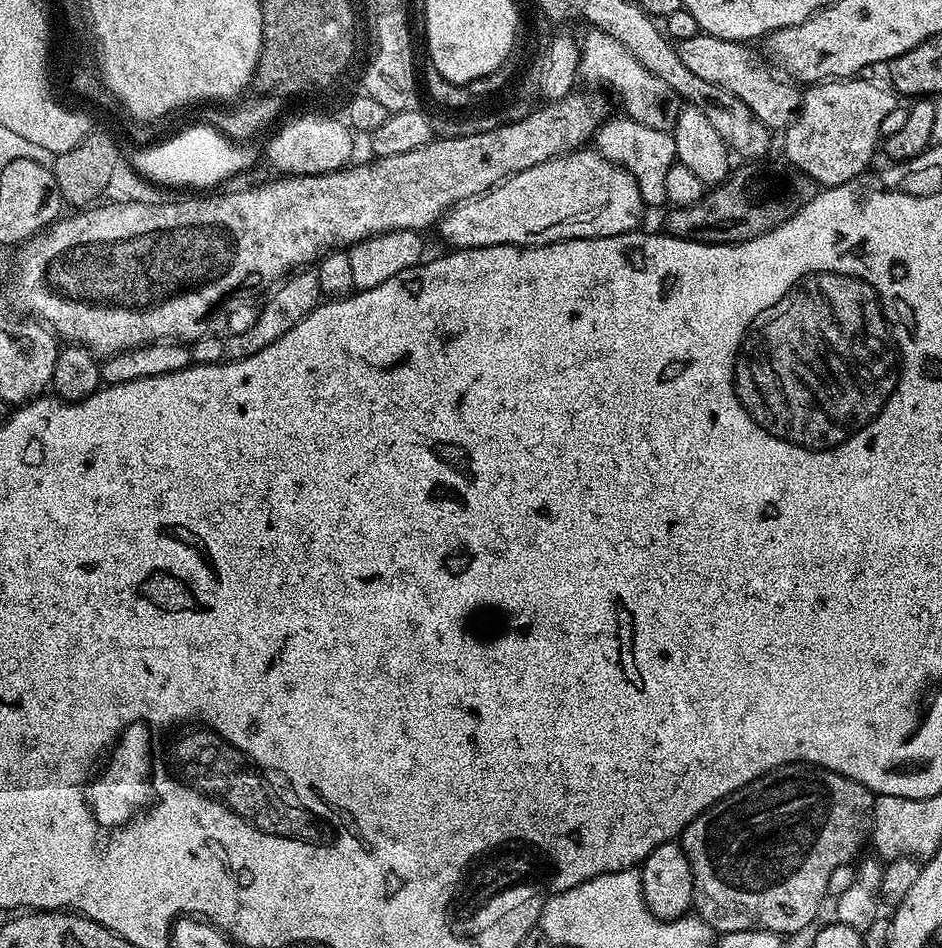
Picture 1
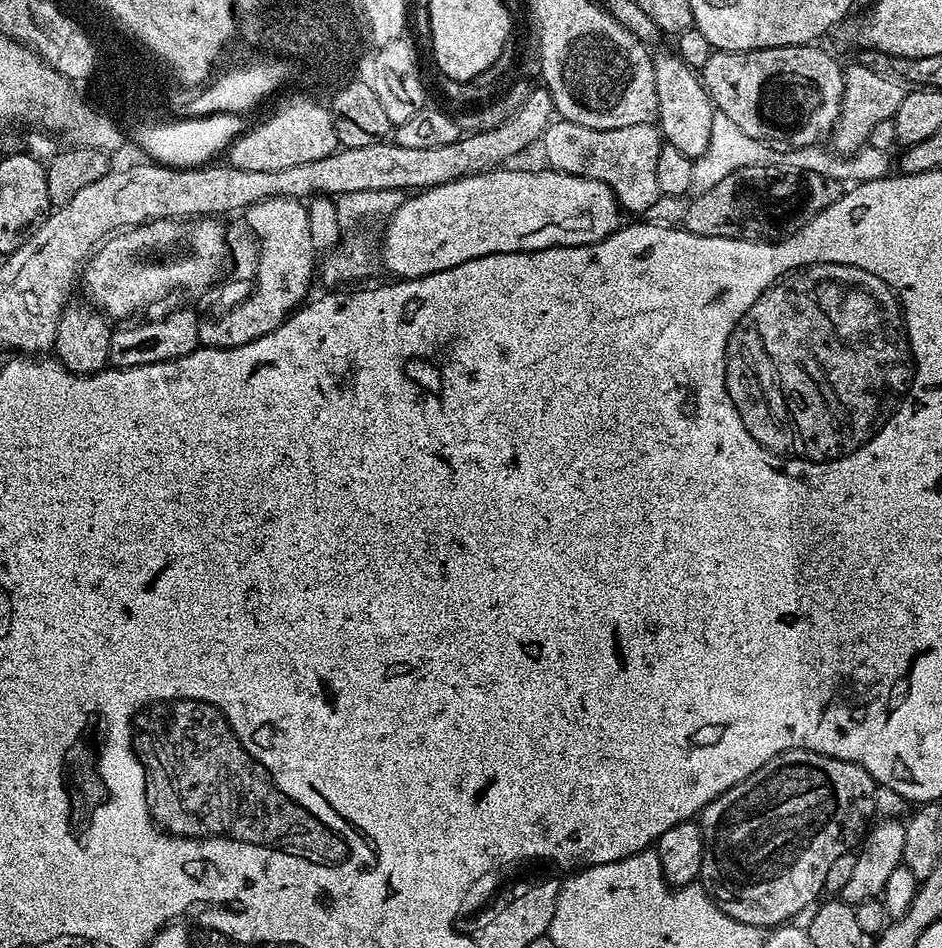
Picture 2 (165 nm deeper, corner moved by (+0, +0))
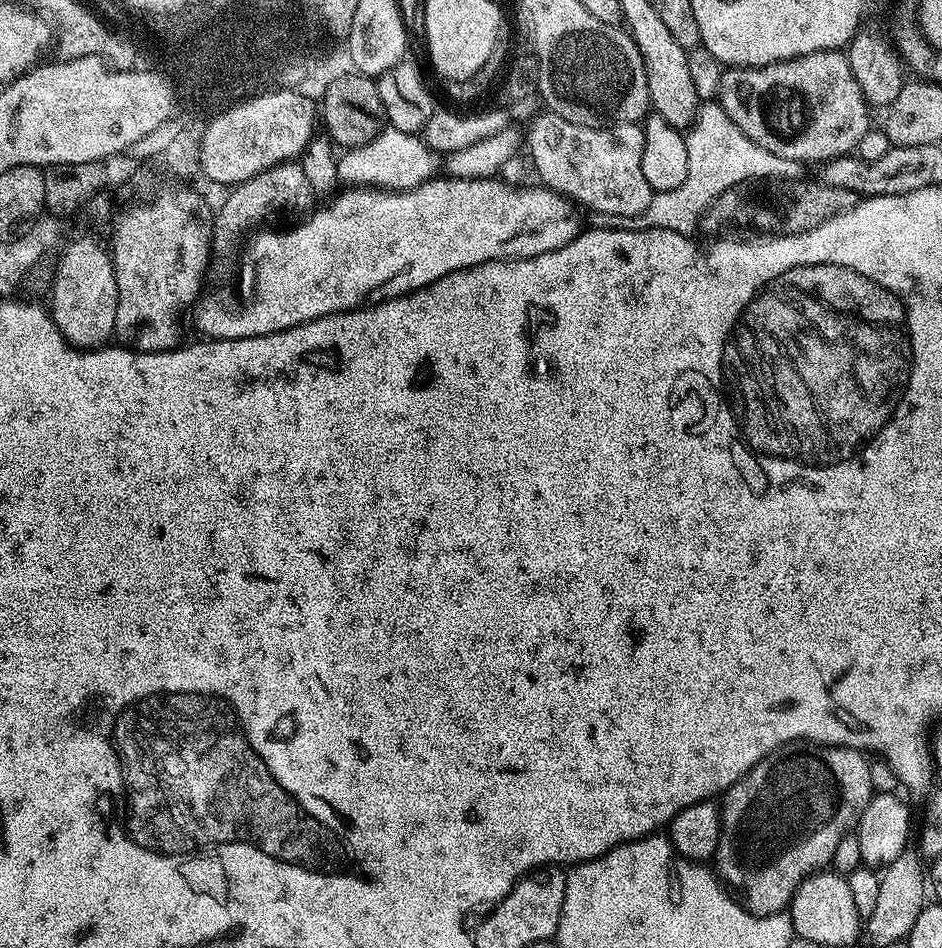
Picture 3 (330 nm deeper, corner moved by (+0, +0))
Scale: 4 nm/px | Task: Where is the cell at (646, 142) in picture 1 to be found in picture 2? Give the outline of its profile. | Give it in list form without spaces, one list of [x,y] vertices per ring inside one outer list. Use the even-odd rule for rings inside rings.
[[[557,119],[549,124],[542,137],[547,167],[575,176],[589,176],[592,180],[610,186],[625,213],[647,214],[650,206],[660,200],[658,190],[658,150],[662,143],[656,124],[622,126],[618,130],[594,130],[578,126],[569,120]]]

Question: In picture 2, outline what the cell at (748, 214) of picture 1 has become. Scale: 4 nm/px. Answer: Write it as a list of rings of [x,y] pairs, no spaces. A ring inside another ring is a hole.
[[[750,166],[726,174],[718,186],[691,197],[685,207],[682,227],[699,236],[721,236],[731,240],[775,242],[805,228],[822,210],[842,195],[841,181],[801,168]]]

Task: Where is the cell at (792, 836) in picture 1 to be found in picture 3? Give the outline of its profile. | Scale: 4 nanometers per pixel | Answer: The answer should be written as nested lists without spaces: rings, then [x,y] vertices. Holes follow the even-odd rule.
[[[793,742],[775,748],[766,758],[758,761],[733,788],[729,788],[727,792],[723,793],[722,801],[724,800],[724,804],[722,803],[720,816],[720,845],[714,857],[715,867],[718,869],[723,883],[735,893],[740,903],[756,916],[769,916],[775,912],[785,911],[791,905],[792,895],[798,890],[802,881],[807,876],[812,875],[813,872],[827,869],[831,865],[834,858],[834,849],[837,848],[838,842],[842,842],[845,834],[853,831],[856,825],[860,823],[860,816],[866,810],[866,806],[872,800],[873,795],[874,789],[870,780],[869,761],[863,751],[854,748],[839,748],[833,744],[813,744],[811,742]]]

